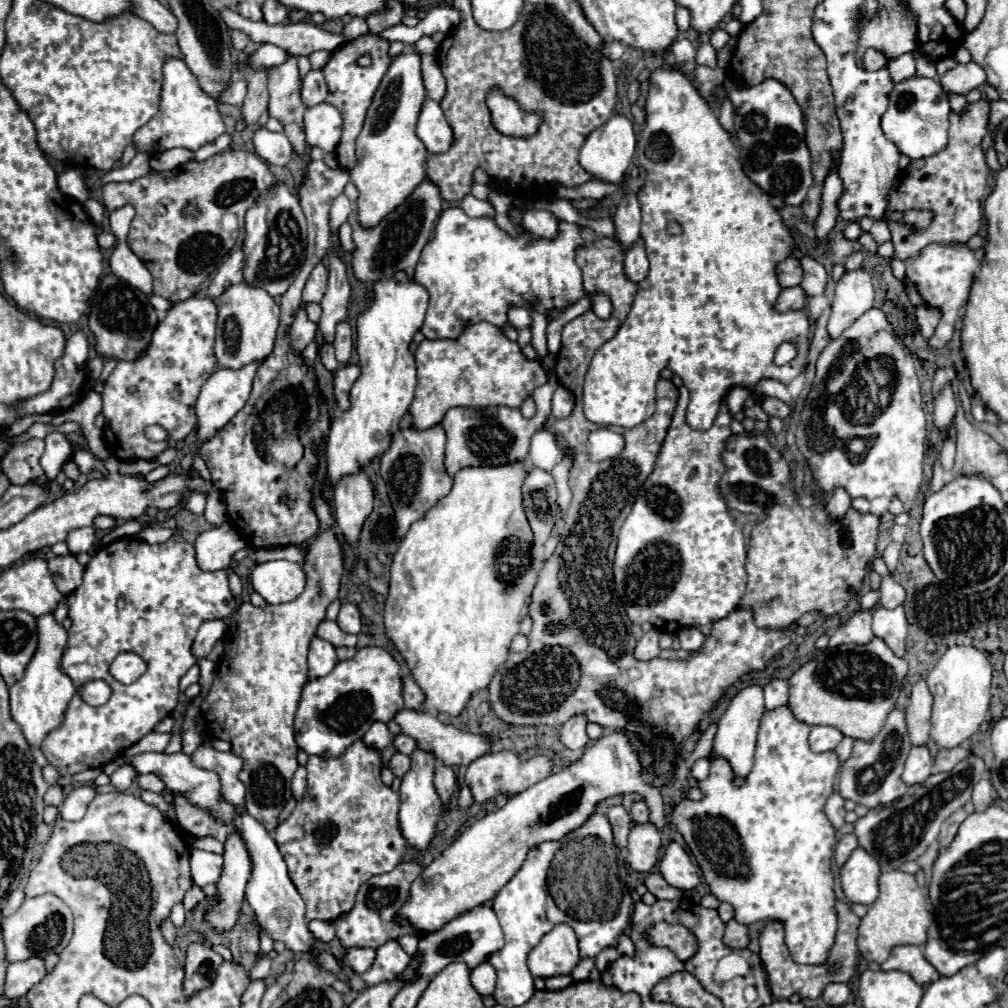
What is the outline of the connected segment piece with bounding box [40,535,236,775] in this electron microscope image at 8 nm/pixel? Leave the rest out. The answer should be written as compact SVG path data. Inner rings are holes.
M174 535L172 539L160 545L150 545L146 541L124 537L106 545L92 557L90 565L84 571L82 585L68 595L70 605L68 615L72 619L72 627L68 629L68 647L62 657L62 671L74 681L76 687L94 679L106 681L112 689L112 697L108 699L108 703L100 707L90 707L76 693L64 713L64 721L60 723L60 727L46 735L40 749L46 755L48 763L52 763L60 775L78 773L84 771L84 767L96 769L114 761L116 757L122 755L122 751L138 743L144 735L148 735L154 729L158 721L162 721L174 711L180 693L178 683L186 675L186 671L196 663L190 647L198 627L204 621L226 619L236 609L236 599L228 587L228 573L230 569L202 571L196 565L194 547L188 541L184 541L182 535ZM120 597L126 601L124 609L118 609L116 605ZM122 651L138 653L148 665L146 673L136 683L130 685L114 683L114 679L108 673L112 659Z

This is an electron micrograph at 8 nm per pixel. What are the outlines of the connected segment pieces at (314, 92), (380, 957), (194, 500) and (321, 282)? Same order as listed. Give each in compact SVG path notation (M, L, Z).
M310 71L306 73L306 77L302 79L302 101L306 107L312 107L312 105L318 105L326 99L328 95L328 89L326 89L326 83L324 83L324 75L322 71Z
M388 941L376 949L376 961L368 973L362 975L366 985L378 985L384 981L396 979L406 965L410 963L410 955L400 947L398 941Z
M190 493L188 499L186 499L186 507L192 513L202 513L204 511L204 505L206 505L206 497L202 493Z
M320 263L316 265L316 269L312 271L306 287L304 287L304 293L302 293L302 301L304 303L320 303L324 293L328 289L328 271L326 267Z

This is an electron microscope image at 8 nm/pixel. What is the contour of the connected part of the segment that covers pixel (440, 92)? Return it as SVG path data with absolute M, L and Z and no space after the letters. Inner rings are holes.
M422 55L422 75L428 99L440 103L446 95L446 85L444 85L444 75L440 73L440 65L436 65L436 57Z

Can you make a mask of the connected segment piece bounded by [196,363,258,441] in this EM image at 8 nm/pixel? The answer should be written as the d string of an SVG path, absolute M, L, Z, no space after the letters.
M258 363L246 365L244 369L216 369L210 379L204 383L198 401L196 401L196 417L198 417L198 427L196 427L196 439L198 441L208 441L212 437L216 437L226 423L246 405L246 399L250 395L252 389L252 379L256 373Z

